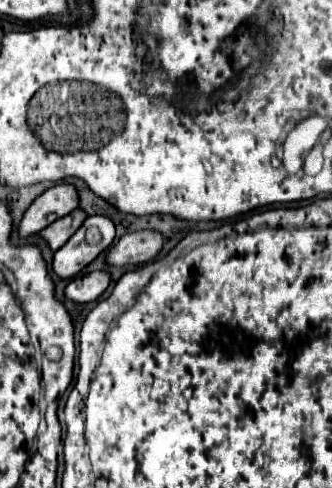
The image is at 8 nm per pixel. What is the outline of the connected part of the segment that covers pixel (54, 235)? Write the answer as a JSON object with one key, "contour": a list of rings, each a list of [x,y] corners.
{"contour":[[[74,209],[70,215],[60,217],[60,221],[54,221],[44,231],[40,231],[40,239],[44,239],[52,251],[58,251],[74,235],[74,231],[78,231],[84,219],[86,219],[84,211]]]}

